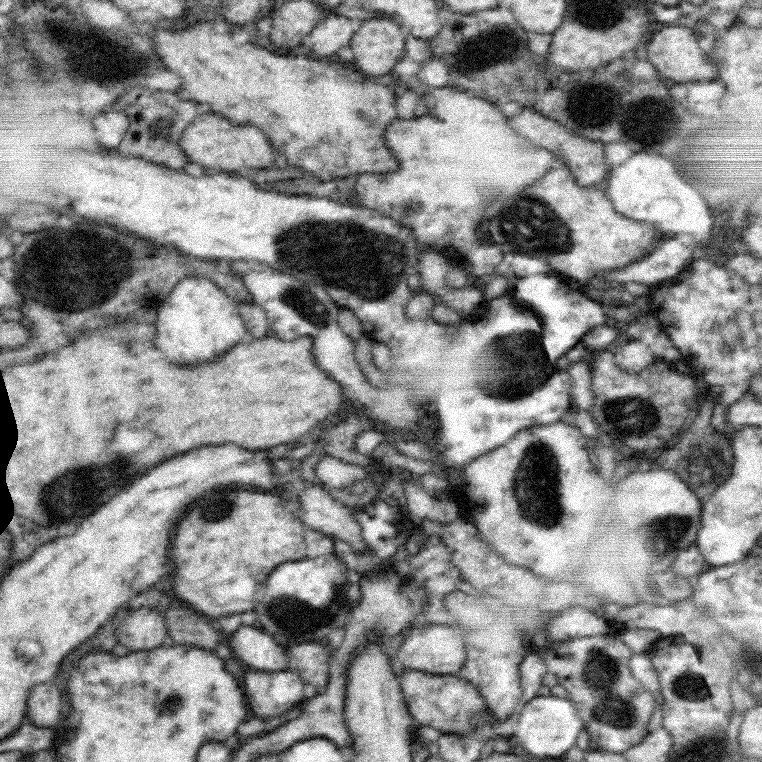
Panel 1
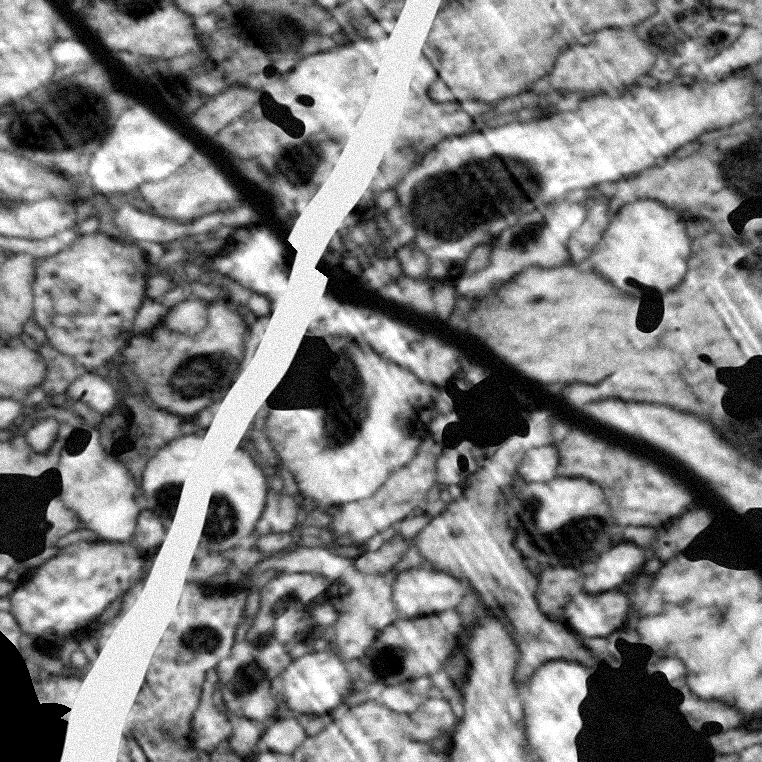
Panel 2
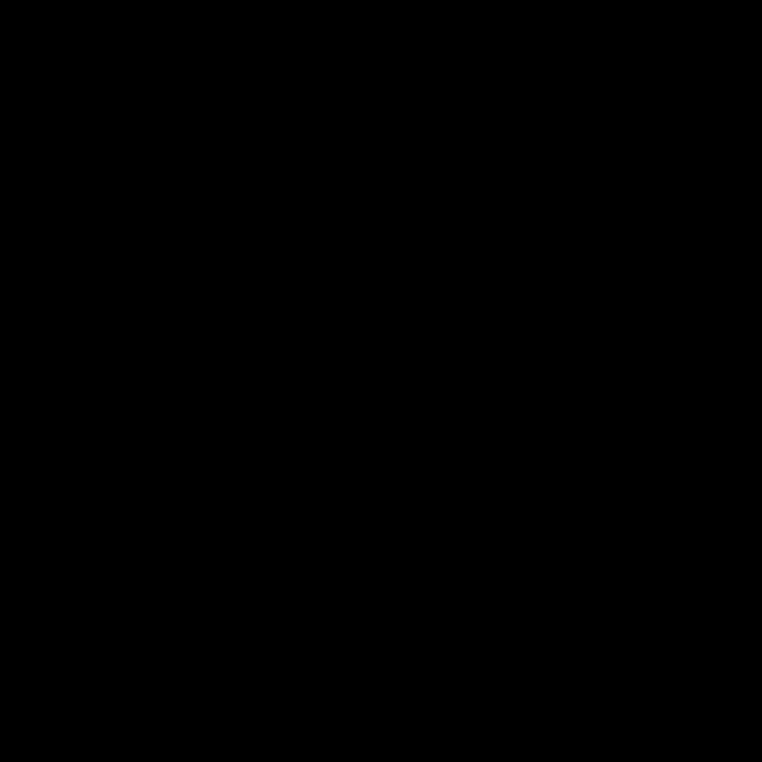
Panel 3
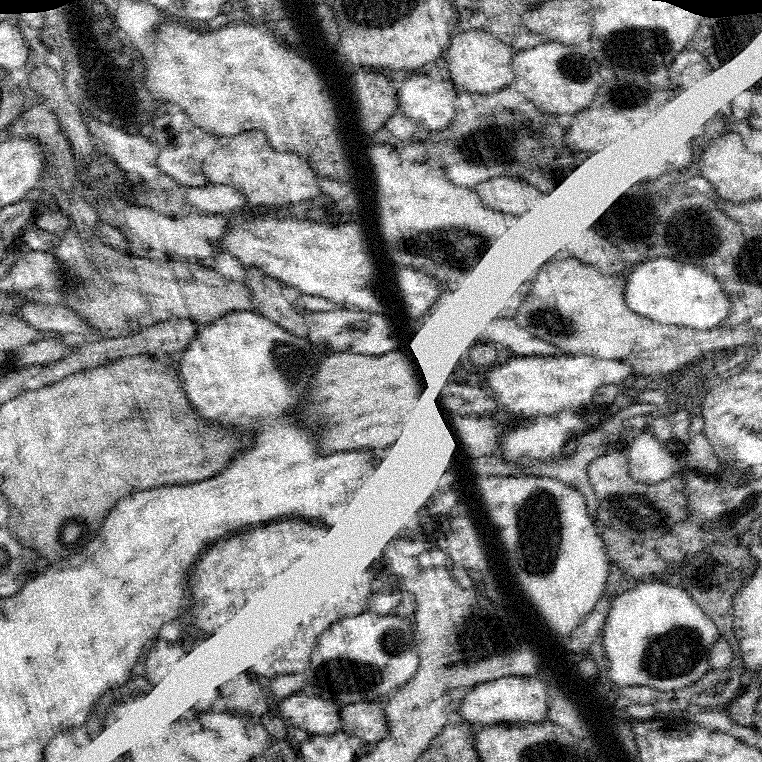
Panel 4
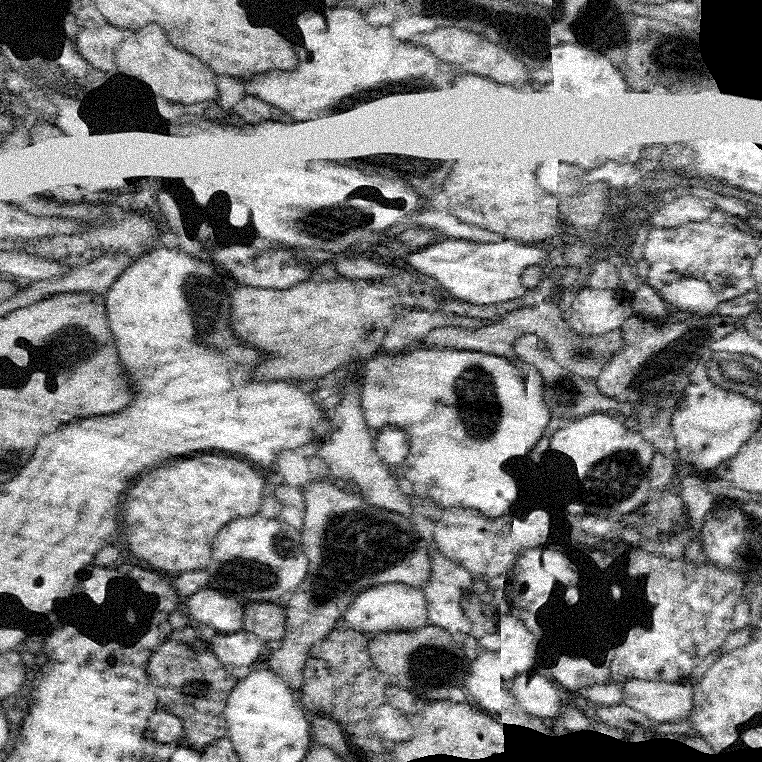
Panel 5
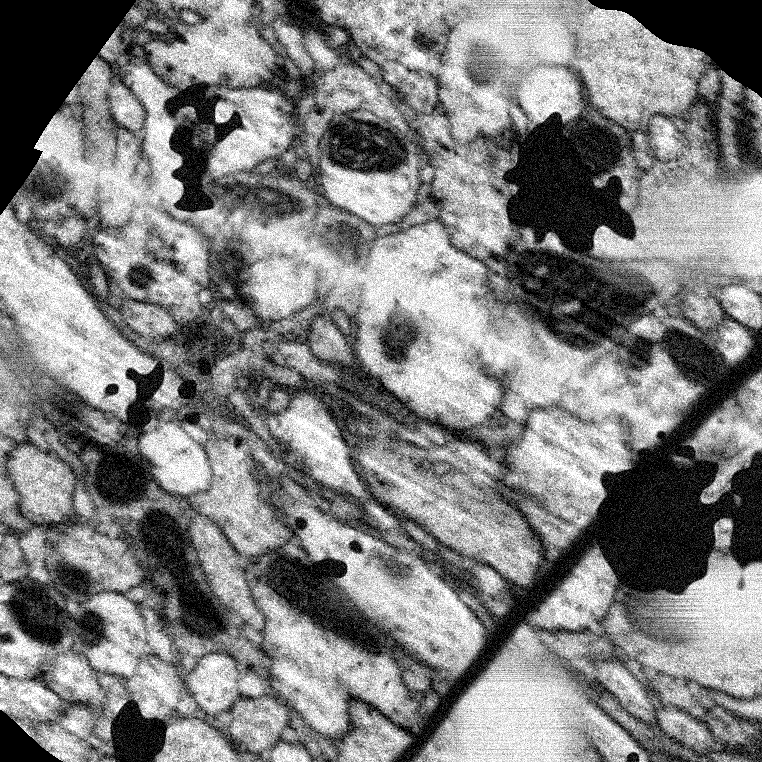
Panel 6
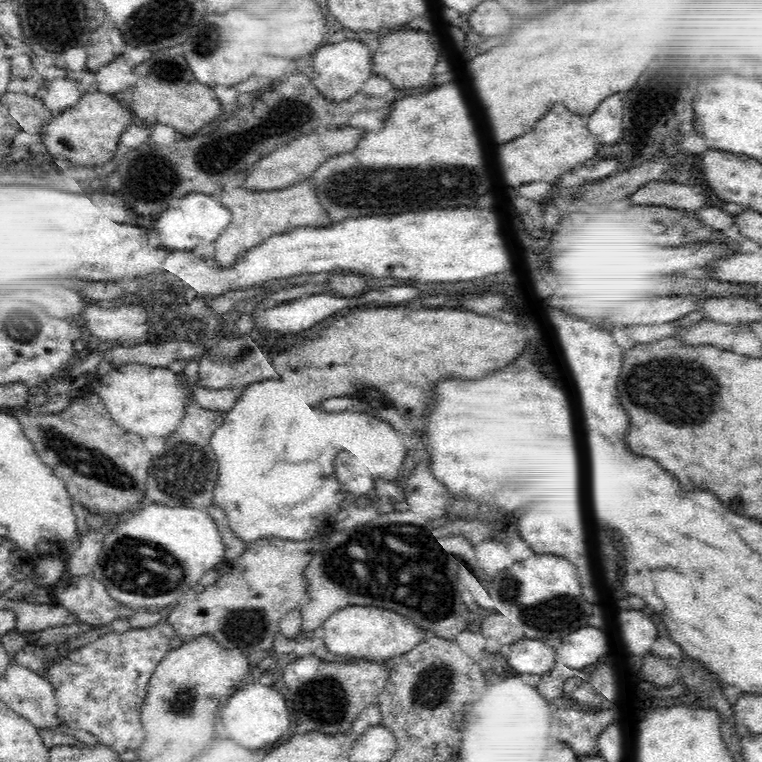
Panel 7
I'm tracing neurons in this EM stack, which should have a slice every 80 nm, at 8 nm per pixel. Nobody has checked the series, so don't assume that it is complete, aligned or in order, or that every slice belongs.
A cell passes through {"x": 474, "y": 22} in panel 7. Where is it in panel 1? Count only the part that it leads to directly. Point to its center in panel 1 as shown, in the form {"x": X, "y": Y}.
{"x": 243, "y": 8}

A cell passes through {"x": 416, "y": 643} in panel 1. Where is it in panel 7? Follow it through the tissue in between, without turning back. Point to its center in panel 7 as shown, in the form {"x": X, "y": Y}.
{"x": 371, "y": 634}

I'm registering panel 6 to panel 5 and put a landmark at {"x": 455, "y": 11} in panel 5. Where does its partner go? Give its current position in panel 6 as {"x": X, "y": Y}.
{"x": 201, "y": 604}

